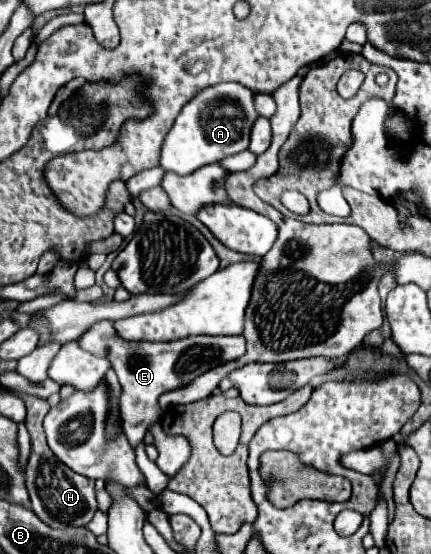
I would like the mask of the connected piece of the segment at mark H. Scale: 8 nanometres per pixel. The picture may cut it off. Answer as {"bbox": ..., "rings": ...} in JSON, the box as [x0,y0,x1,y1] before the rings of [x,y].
{"bbox":[18,395,96,527],"rings":[[[18,395],[26,403],[26,429],[32,437],[32,455],[26,465],[26,489],[30,493],[32,511],[50,527],[84,527],[96,513],[96,493],[94,493],[94,481],[88,477],[82,477],[68,469],[62,461],[58,461],[44,437],[42,421],[46,413],[50,411],[50,405],[46,399],[34,397],[34,395]]]}

